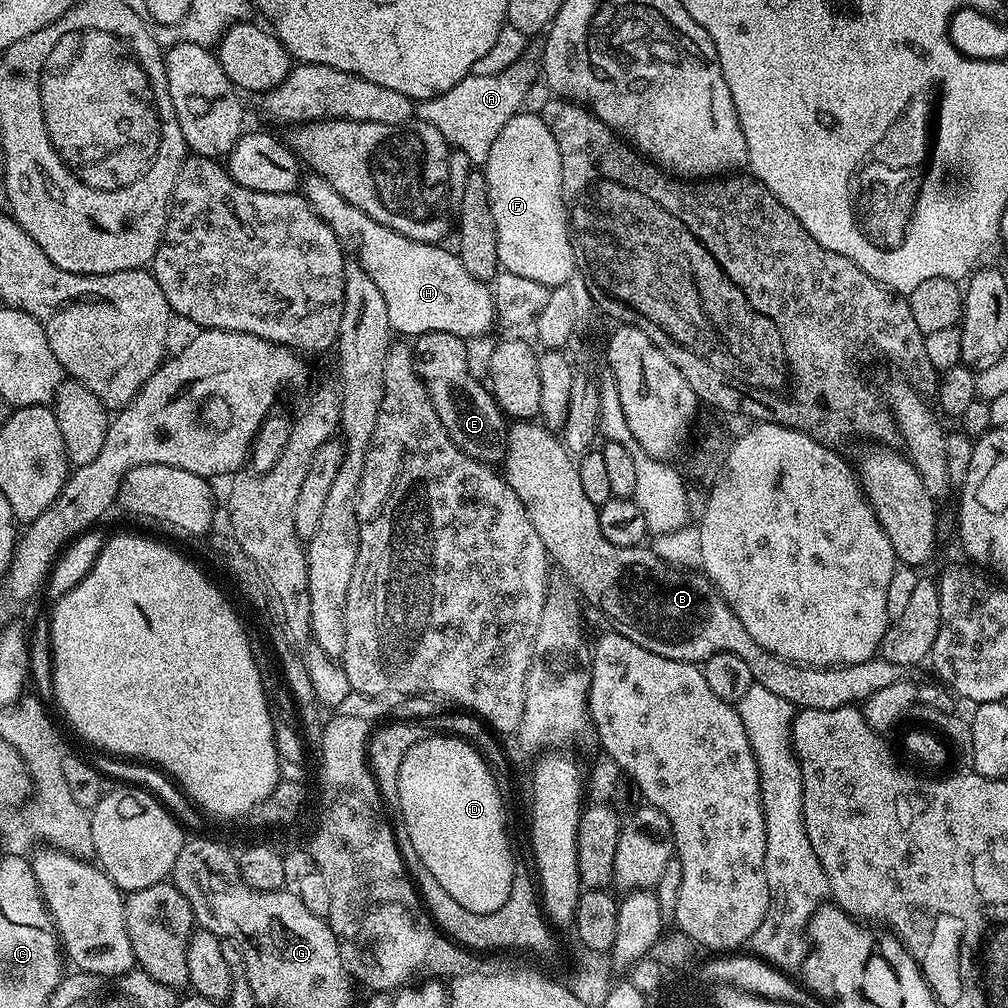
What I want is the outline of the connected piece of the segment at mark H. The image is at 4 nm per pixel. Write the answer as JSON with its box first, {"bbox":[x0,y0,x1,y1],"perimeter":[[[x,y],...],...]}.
{"bbox":[302,174,497,342],"perimeter":[[[315,174],[303,177],[302,195],[341,241],[356,240],[360,264],[366,274],[374,278],[378,290],[382,290],[382,298],[386,298],[386,310],[390,314],[393,333],[400,335],[401,332],[404,335],[401,337],[415,338],[441,332],[472,342],[475,336],[486,335],[492,323],[497,323],[491,287],[468,273],[451,247],[423,244],[374,222],[374,218],[338,195],[330,182]]]}

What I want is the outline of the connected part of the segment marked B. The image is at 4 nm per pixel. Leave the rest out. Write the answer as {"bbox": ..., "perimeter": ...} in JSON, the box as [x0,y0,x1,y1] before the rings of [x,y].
{"bbox":[503,422,905,710],"perimeter":[[[512,422],[507,425],[503,464],[504,481],[510,486],[510,490],[514,490],[514,494],[518,494],[518,502],[522,502],[530,523],[534,525],[534,530],[538,530],[538,538],[542,538],[542,546],[546,546],[549,561],[555,567],[557,564],[568,575],[565,576],[567,583],[612,623],[609,624],[611,631],[630,638],[630,642],[642,646],[642,650],[650,650],[662,658],[697,666],[703,665],[704,661],[719,652],[738,654],[738,658],[742,658],[742,662],[750,666],[750,674],[755,683],[766,686],[766,690],[778,694],[778,698],[786,698],[786,702],[790,702],[796,710],[838,710],[847,704],[856,706],[870,698],[870,694],[905,679],[905,665],[886,662],[883,658],[842,664],[838,668],[811,668],[784,660],[758,646],[758,642],[750,638],[746,626],[738,622],[738,614],[730,610],[730,606],[720,597],[703,571],[668,564],[648,546],[619,548],[606,542],[606,538],[602,538],[602,526],[598,526],[599,507],[590,502],[586,494],[582,494],[582,478],[577,461],[565,448],[563,439],[543,423]]]}

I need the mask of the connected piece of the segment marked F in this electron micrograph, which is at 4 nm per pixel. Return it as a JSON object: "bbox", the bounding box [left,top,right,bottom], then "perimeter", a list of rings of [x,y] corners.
{"bbox":[482,110,577,290],"perimeter":[[[521,110],[510,118],[490,147],[489,158],[482,171],[488,183],[490,210],[494,214],[494,226],[498,234],[501,269],[540,282],[549,290],[567,285],[577,266],[572,253],[568,210],[562,190],[562,158],[558,154],[558,142],[554,142],[554,134],[550,134],[543,115],[536,113],[535,116],[532,112]]]}

